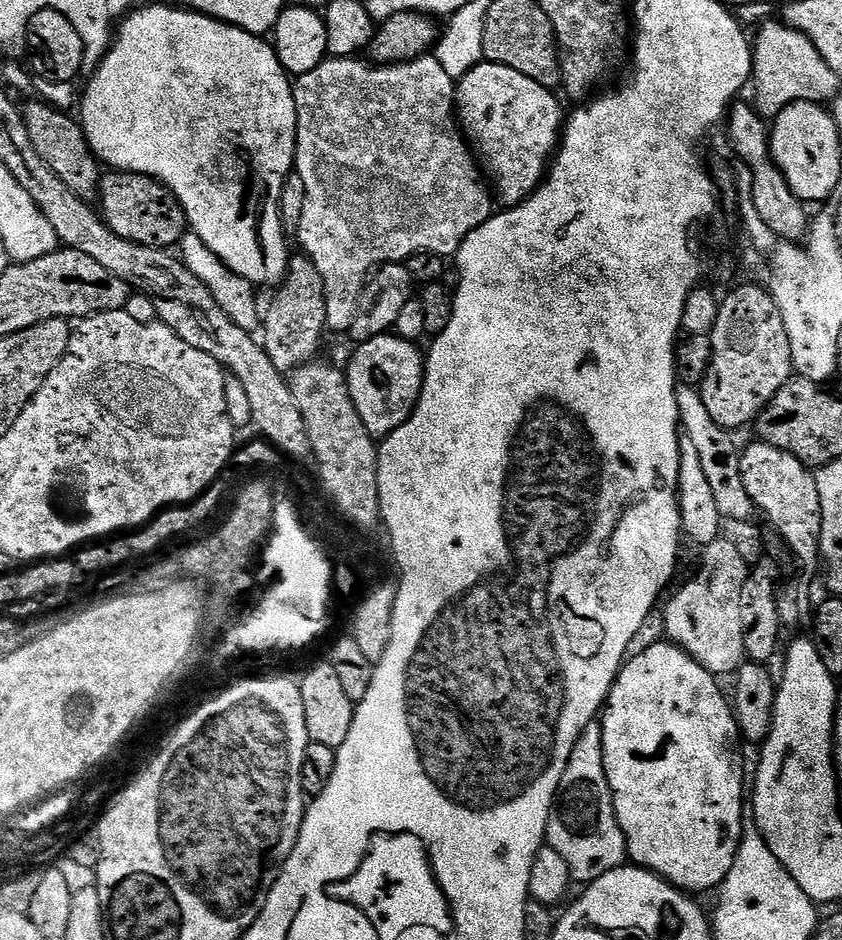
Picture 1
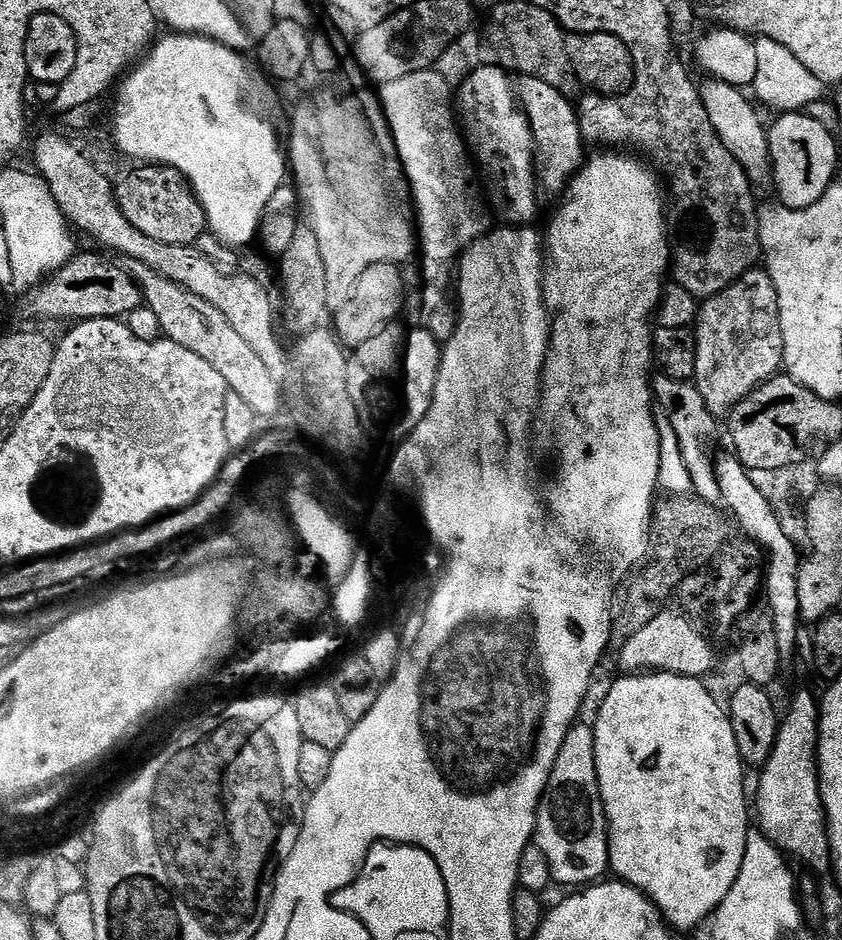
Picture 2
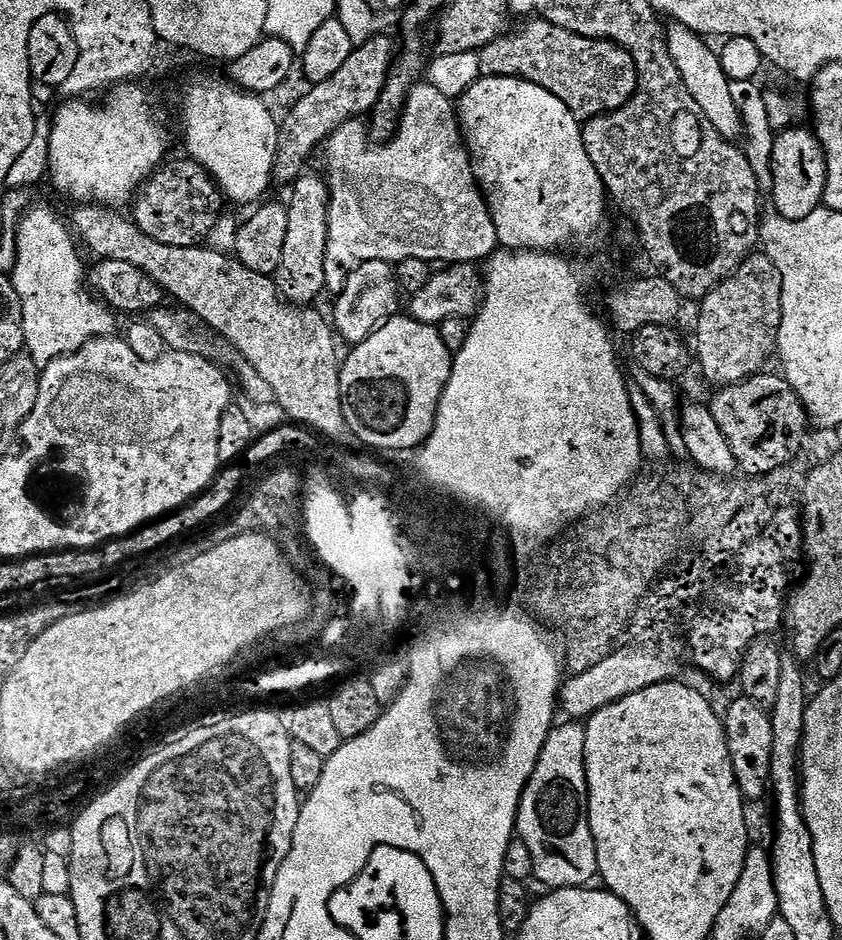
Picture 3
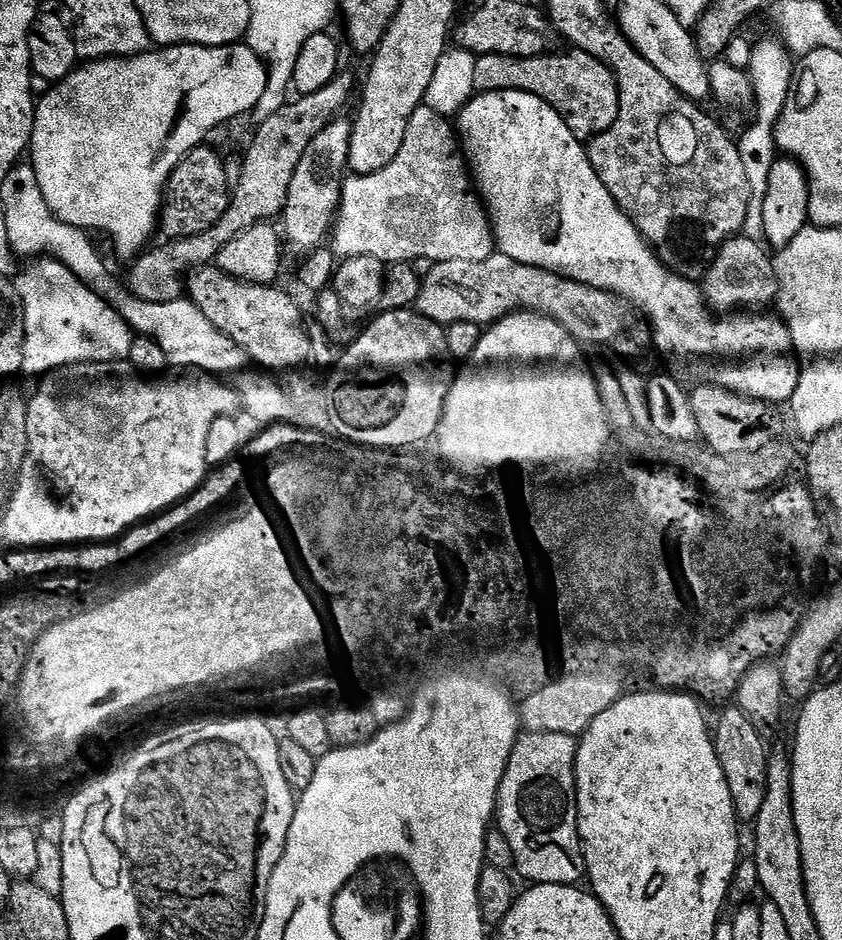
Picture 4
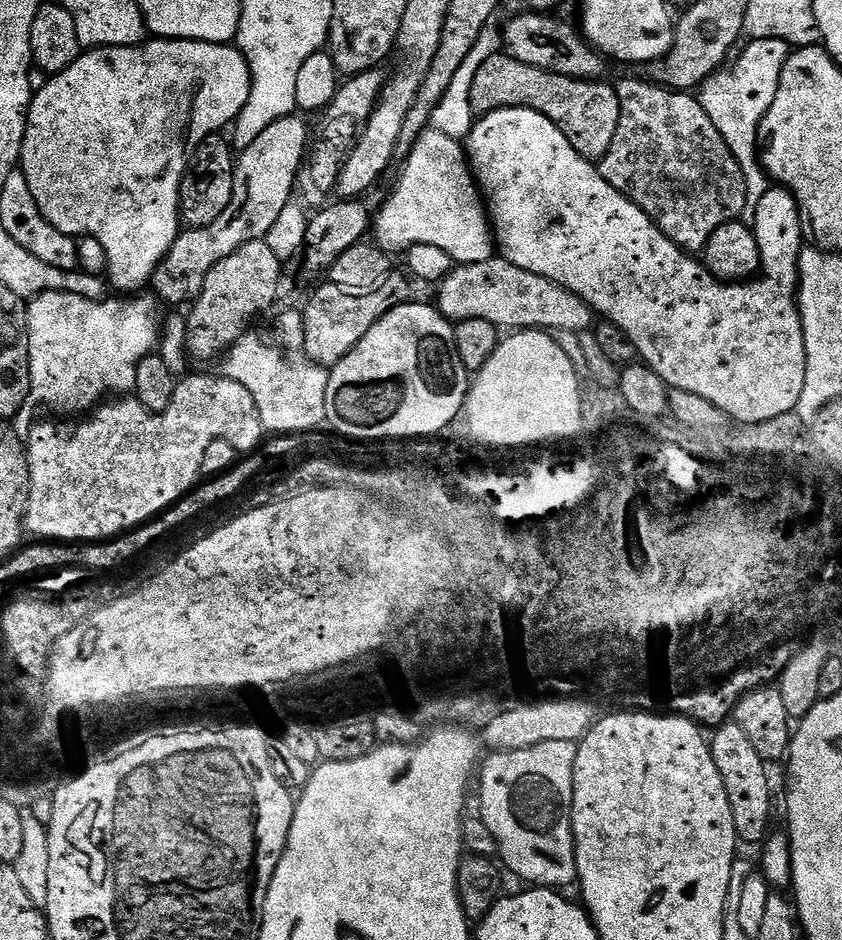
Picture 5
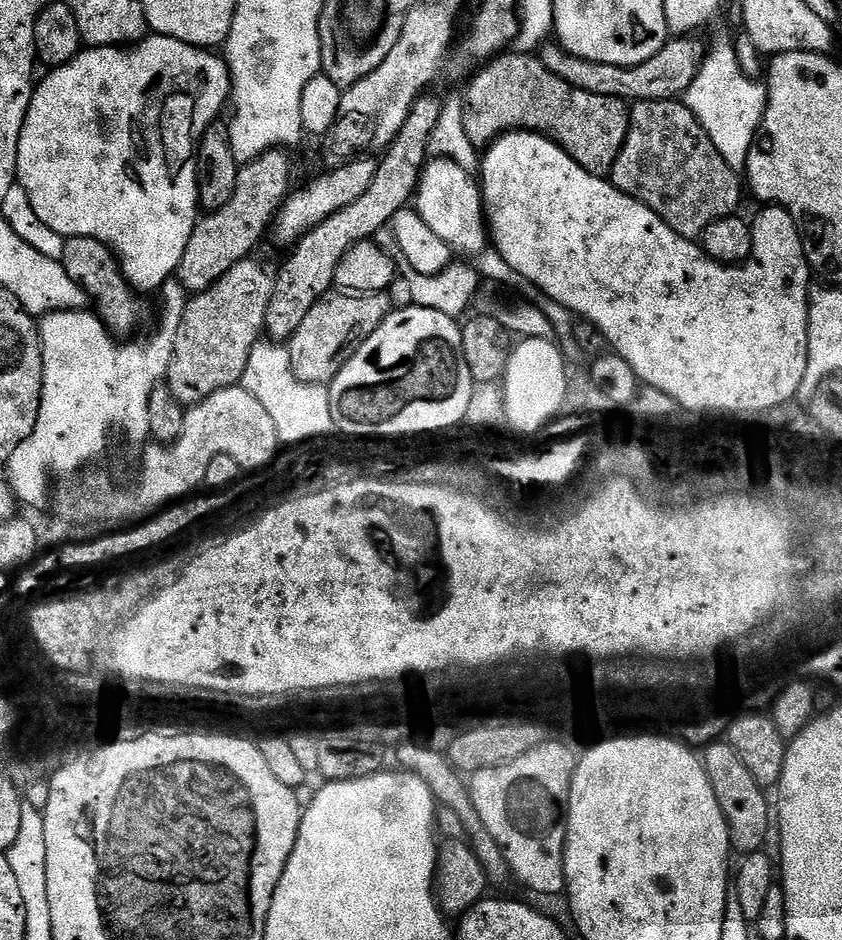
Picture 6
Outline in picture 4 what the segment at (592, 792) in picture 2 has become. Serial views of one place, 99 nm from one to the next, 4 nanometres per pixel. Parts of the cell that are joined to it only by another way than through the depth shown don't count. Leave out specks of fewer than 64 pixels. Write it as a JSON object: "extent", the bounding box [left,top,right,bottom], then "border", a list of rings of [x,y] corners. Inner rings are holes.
{"extent":[495,731,585,885],"border":[[[525,731],[517,740],[514,750],[510,754],[510,762],[506,766],[506,774],[502,778],[502,786],[498,790],[496,799],[495,823],[502,834],[506,834],[506,842],[510,842],[510,850],[514,850],[514,868],[532,884],[570,884],[579,885],[585,879],[584,847],[580,844],[578,834],[578,814],[576,813],[576,750],[577,737],[566,734],[554,734],[553,732],[529,732]]]}

